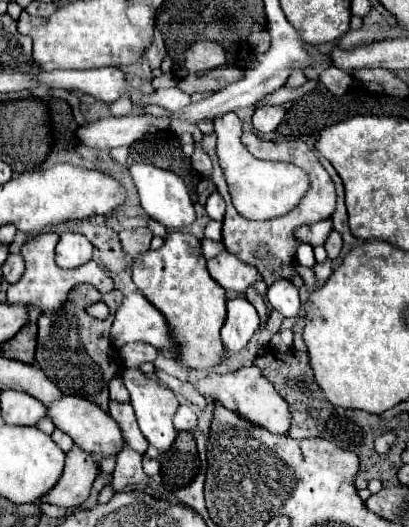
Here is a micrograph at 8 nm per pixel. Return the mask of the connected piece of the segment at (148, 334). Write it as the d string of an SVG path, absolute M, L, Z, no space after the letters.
M134 292L124 298L116 312L110 328L110 344L114 348L122 348L124 344L138 340L150 342L158 350L168 350L172 356L176 354L164 316L140 292Z

